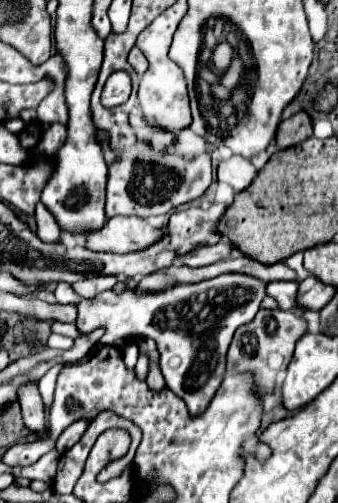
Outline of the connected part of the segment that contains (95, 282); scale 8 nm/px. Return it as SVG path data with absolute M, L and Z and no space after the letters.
M96 275L96 277L86 277L82 281L76 281L72 287L80 297L96 297L98 293L112 289L118 283L118 277L104 277L104 275Z

